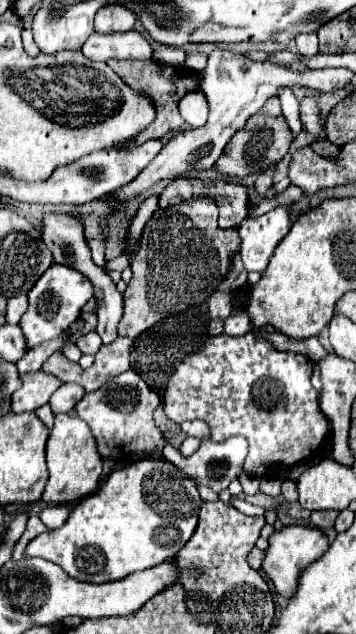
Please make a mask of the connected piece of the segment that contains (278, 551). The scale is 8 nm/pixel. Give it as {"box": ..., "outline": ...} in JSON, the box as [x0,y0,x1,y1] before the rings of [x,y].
{"box":[261,525,329,597],"outline":[[[285,525],[283,529],[275,531],[269,537],[269,547],[265,551],[265,559],[263,559],[261,567],[267,573],[267,577],[273,581],[277,593],[291,597],[297,589],[297,579],[301,575],[301,569],[305,569],[307,565],[317,561],[327,549],[329,549],[329,543],[327,543],[327,537],[323,535],[323,531],[319,531],[315,527],[307,527],[307,525]]]}

